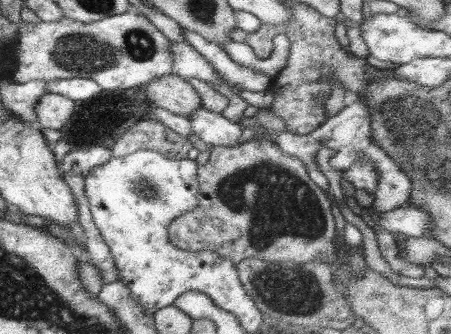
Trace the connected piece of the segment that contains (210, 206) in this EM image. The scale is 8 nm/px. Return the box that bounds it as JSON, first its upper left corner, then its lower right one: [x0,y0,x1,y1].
[168,136,339,265]

